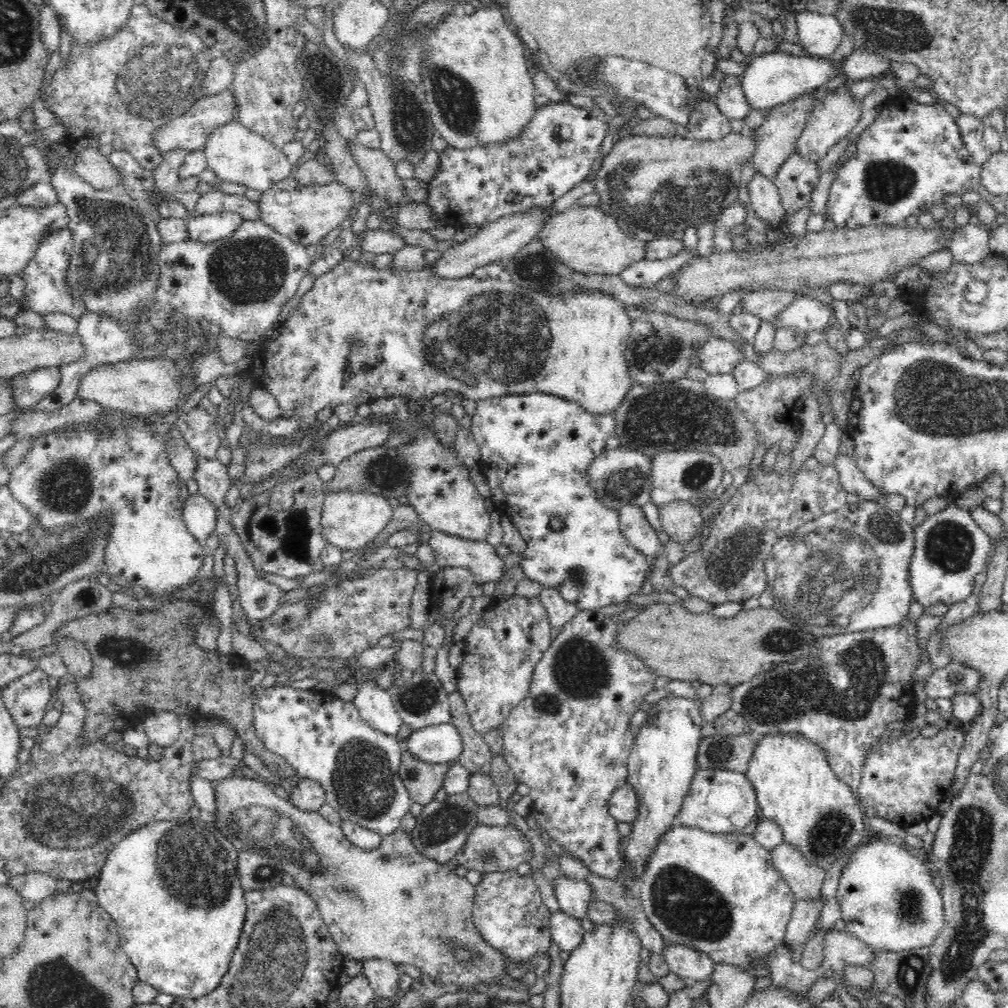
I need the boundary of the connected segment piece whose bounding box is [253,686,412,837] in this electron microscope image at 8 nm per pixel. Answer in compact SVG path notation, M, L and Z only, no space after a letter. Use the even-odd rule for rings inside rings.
M270 687L266 689L260 689L256 694L256 698L253 698L253 727L255 728L257 737L264 743L264 746L278 757L284 757L284 760L289 765L292 765L301 778L315 780L319 782L325 790L325 802L330 805L339 816L346 821L360 825L362 828L368 831L377 833L378 835L390 836L394 832L400 830L400 820L408 814L412 803L409 796L408 789L404 786L403 780L399 775L399 766L401 765L401 754L403 749L401 748L402 742L395 736L388 736L383 732L377 731L372 728L361 716L359 710L354 706L353 702L344 702L338 697L335 697L329 692L311 692L311 690L295 689L293 687Z

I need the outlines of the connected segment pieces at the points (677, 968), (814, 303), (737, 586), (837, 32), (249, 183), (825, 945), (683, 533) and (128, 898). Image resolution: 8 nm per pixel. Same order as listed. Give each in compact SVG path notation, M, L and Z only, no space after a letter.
M666 943L663 953L670 970L686 981L705 981L716 970L716 963L696 949Z
M798 296L768 323L774 330L790 327L809 334L814 330L825 329L833 316L833 309L826 303L812 297Z
M813 454L803 462L796 476L790 476L788 471L780 476L775 471L761 471L754 480L748 478L730 500L723 504L707 539L701 541L699 551L690 553L678 564L671 566L670 579L674 581L674 585L684 587L690 595L700 597L714 607L726 602L743 603L750 598L759 597L768 586L765 568L776 541L781 536L794 532L800 525L841 509L846 504L846 491L840 483L837 468L822 464Z
M803 10L795 15L797 35L810 57L826 59L844 38L842 23L835 15Z
M240 121L228 123L227 127L216 128L208 138L208 144L203 149L206 152L208 166L217 175L217 180L242 184L250 190L258 190L261 194L270 191L280 181L294 176L295 164L278 146L264 139L251 129L245 128Z
M847 929L828 930L822 942L822 952L826 965L836 976L840 976L846 966L868 966L874 960L874 950Z
M679 500L659 509L664 532L678 544L690 542L702 528L704 517L692 501Z
M205 815L198 817L188 817L183 820L161 820L158 823L152 823L140 830L132 832L126 838L116 844L115 849L110 852L103 866L102 872L96 885L96 896L100 906L110 914L112 920L116 921L120 937L120 944L123 951L129 956L132 964L138 968L140 981L153 986L164 994L171 994L174 997L196 998L206 996L213 989L218 988L222 976L228 972L234 948L238 946L238 938L243 931L243 924L247 913L247 904L245 903L245 891L237 869L239 850L233 842L226 838L224 833L220 832L211 819Z

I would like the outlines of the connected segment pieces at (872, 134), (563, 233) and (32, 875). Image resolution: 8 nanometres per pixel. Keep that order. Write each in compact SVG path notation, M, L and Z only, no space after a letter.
M898 96L892 100L892 104L886 104L886 106L880 107L881 111L876 117L875 121L871 123L861 134L857 142L856 155L851 156L841 168L836 172L831 188L829 190L829 200L827 207L825 208L825 216L827 219L833 221L837 228L856 228L860 225L870 224L904 224L907 218L917 217L925 211L931 212L935 205L945 203L945 196L948 194L963 195L965 192L976 191L978 185L981 184L981 170L982 166L976 164L974 159L968 153L968 150L964 147L958 126L954 118L946 112L942 106L931 106L930 104L917 104L911 99L905 99L905 97Z
M574 205L556 216L543 228L539 242L568 268L584 274L618 275L626 266L640 262L647 256L647 241L623 231L618 220L606 207Z
M29 872L8 880L8 884L22 895L23 900L36 904L58 892L57 880L44 873Z

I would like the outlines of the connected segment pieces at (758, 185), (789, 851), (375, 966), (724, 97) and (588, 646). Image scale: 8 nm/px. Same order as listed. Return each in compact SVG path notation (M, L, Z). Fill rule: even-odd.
M754 174L747 186L755 220L766 227L779 228L788 212L782 205L778 187L762 175Z
M786 841L772 850L772 856L773 864L783 874L797 899L820 896L827 873L825 868L810 864L797 846Z
M363 959L362 972L370 981L376 997L395 1000L396 992L401 995L398 965L388 959Z
M728 76L715 96L720 113L729 120L744 120L749 115L751 105L742 89L742 76Z
M596 610L579 611L560 630L552 641L550 648L544 652L539 663L535 666L528 695L524 698L524 701L517 704L510 711L510 714L508 714L500 726L503 730L503 750L501 755L505 759L507 766L513 770L517 782L528 786L529 795L533 800L529 814L536 818L539 824L550 835L550 838L554 838L558 844L567 850L568 854L572 855L572 858L580 860L580 863L588 867L588 871L612 880L616 880L617 874L621 870L621 835L617 831L616 820L610 816L608 801L617 788L623 787L627 783L629 777L627 771L628 759L635 743L636 735L639 732L639 728L635 728L635 725L631 724L631 718L638 712L638 708L644 702L644 698L652 690L655 690L654 684L658 680L658 674L646 663L642 656L636 656L634 652L628 652L626 648L623 648L622 644L619 644L618 636L624 632L624 628L628 628L630 623L631 621L628 623L623 621L616 622L616 620L612 620L611 617L602 614L602 612L596 612Z

